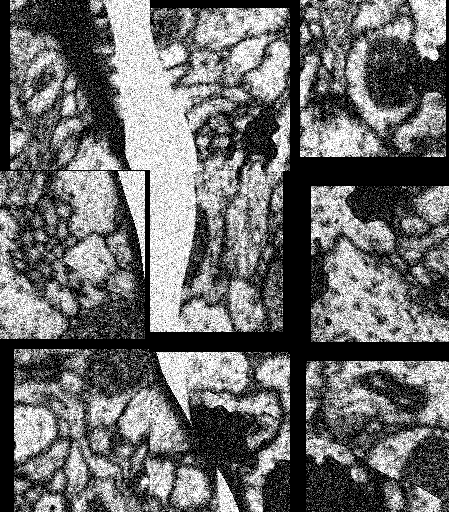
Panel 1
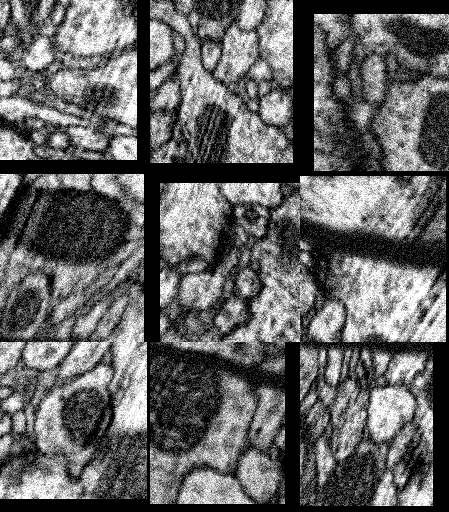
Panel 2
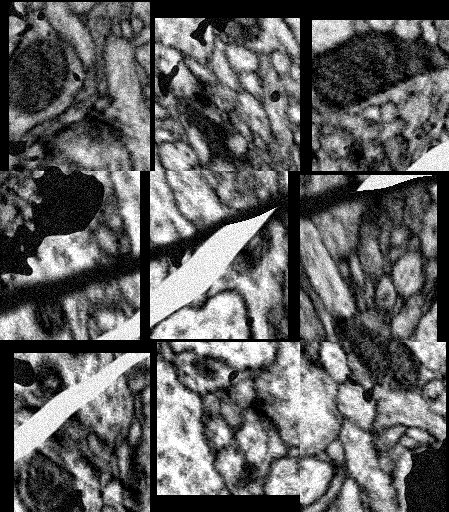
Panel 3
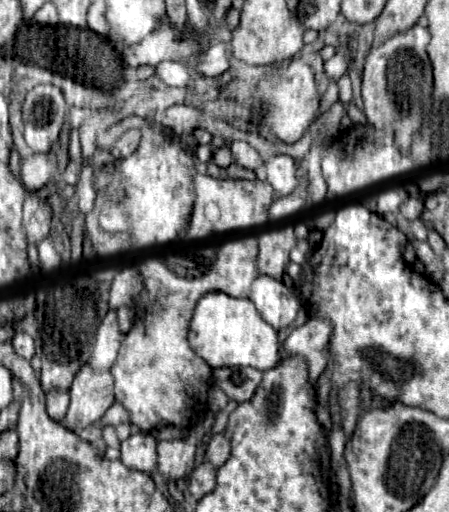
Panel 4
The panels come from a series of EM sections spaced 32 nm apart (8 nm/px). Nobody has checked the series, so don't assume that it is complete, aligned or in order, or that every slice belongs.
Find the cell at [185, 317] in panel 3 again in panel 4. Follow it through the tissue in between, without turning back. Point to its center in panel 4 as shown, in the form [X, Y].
[228, 332]

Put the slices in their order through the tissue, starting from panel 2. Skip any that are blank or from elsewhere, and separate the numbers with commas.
2, 4, 1, 3

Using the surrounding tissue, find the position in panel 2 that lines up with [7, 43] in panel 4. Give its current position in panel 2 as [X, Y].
[5, 215]

